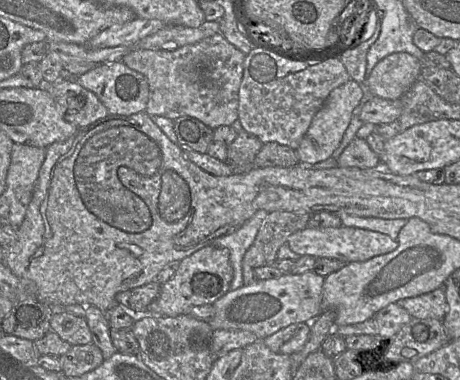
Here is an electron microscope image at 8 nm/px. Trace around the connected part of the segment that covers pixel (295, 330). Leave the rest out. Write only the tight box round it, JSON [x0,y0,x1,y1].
[262,323,311,356]

